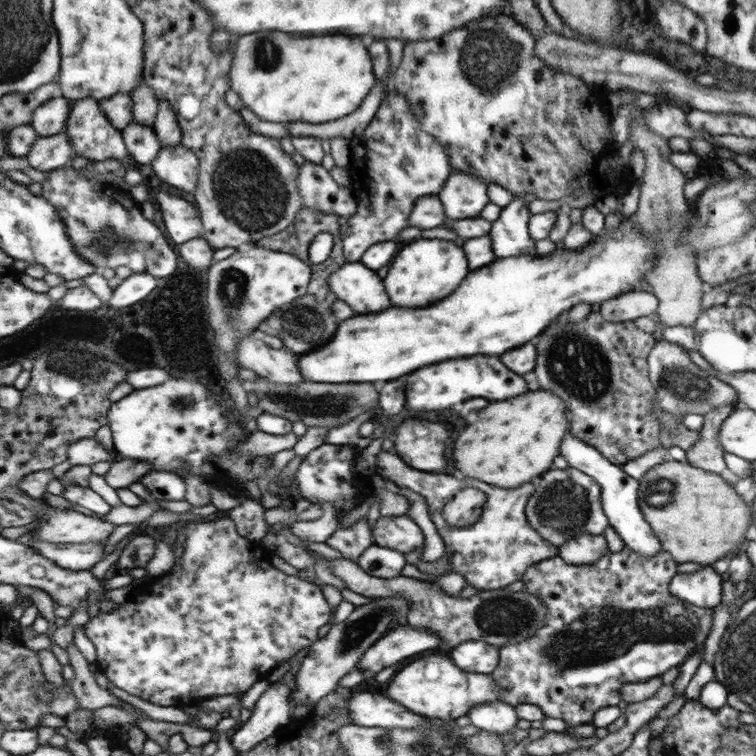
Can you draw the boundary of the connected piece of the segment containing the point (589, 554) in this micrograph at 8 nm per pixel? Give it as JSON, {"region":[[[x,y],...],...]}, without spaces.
{"region":[[[604,534],[572,536],[560,545],[558,554],[570,565],[593,564],[609,551]]]}

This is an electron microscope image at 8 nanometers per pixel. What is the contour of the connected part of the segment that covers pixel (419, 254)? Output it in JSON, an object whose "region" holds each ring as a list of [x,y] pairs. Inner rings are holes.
{"region":[[[418,240],[406,246],[398,258],[394,258],[390,272],[386,276],[390,298],[394,298],[394,306],[406,308],[424,308],[434,304],[434,300],[446,298],[454,292],[460,282],[468,274],[468,262],[464,252],[446,240]]]}

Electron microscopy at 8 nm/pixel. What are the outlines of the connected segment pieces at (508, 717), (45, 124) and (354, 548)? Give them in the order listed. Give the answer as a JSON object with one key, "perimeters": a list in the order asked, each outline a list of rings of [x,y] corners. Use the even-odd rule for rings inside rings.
{"perimeters":[[[[500,700],[477,706],[476,709],[470,710],[467,716],[470,724],[476,728],[499,735],[513,728],[516,730],[517,722],[520,720],[516,708]]],[[[56,97],[45,102],[34,113],[31,125],[40,137],[59,135],[65,132],[71,113],[72,99]]],[[[365,515],[350,527],[344,528],[339,524],[325,543],[330,548],[338,550],[343,558],[357,563],[362,552],[373,544],[371,533],[371,529],[368,527],[368,518]]]]}

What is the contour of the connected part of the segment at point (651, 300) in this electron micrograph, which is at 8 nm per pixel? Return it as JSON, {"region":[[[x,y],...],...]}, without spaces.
{"region":[[[643,288],[604,301],[599,310],[607,320],[617,323],[651,316],[657,312],[658,305],[658,297],[653,291]]]}

